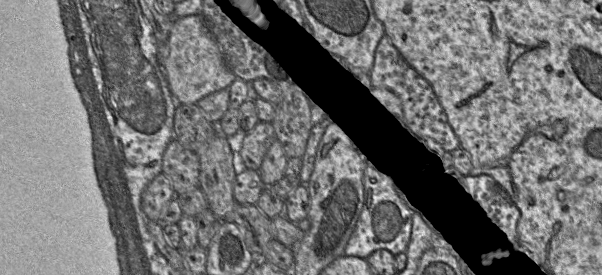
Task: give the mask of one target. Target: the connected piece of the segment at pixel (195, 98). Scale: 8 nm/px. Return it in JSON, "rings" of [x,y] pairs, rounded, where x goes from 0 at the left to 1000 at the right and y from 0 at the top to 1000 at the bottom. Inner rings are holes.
{"rings":[[[334,58],[287,69],[281,124],[281,200],[269,244],[281,324],[299,382],[326,378],[352,338],[377,324],[394,284],[379,244],[365,171]]]}

